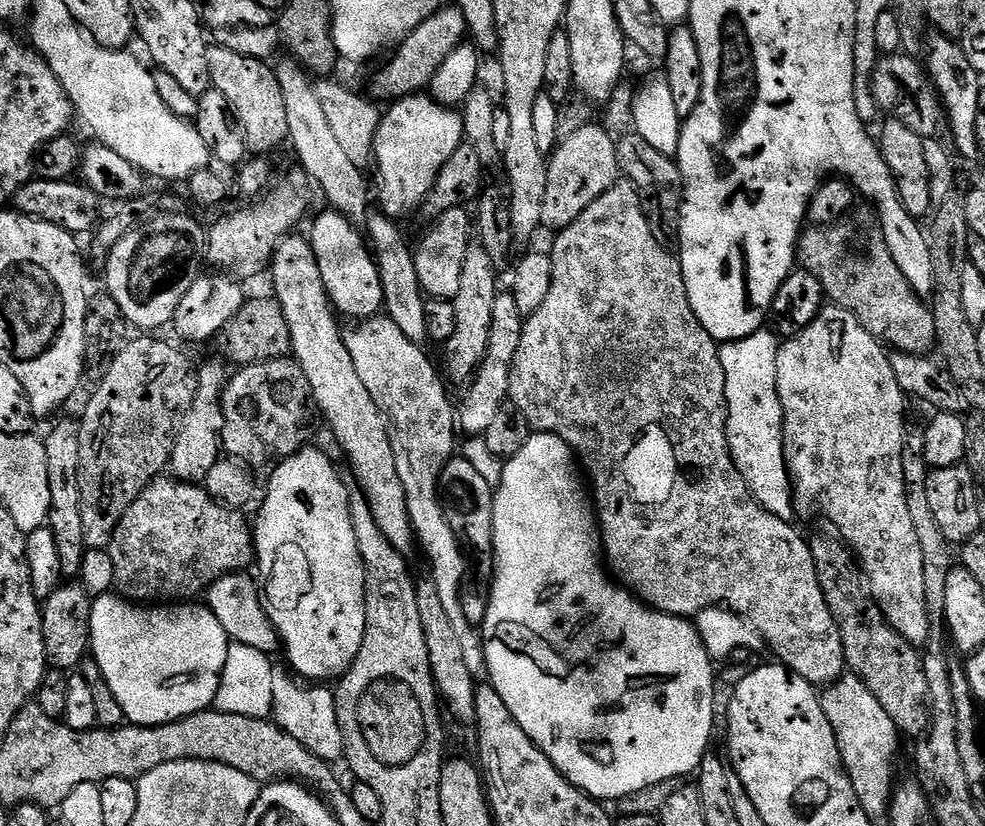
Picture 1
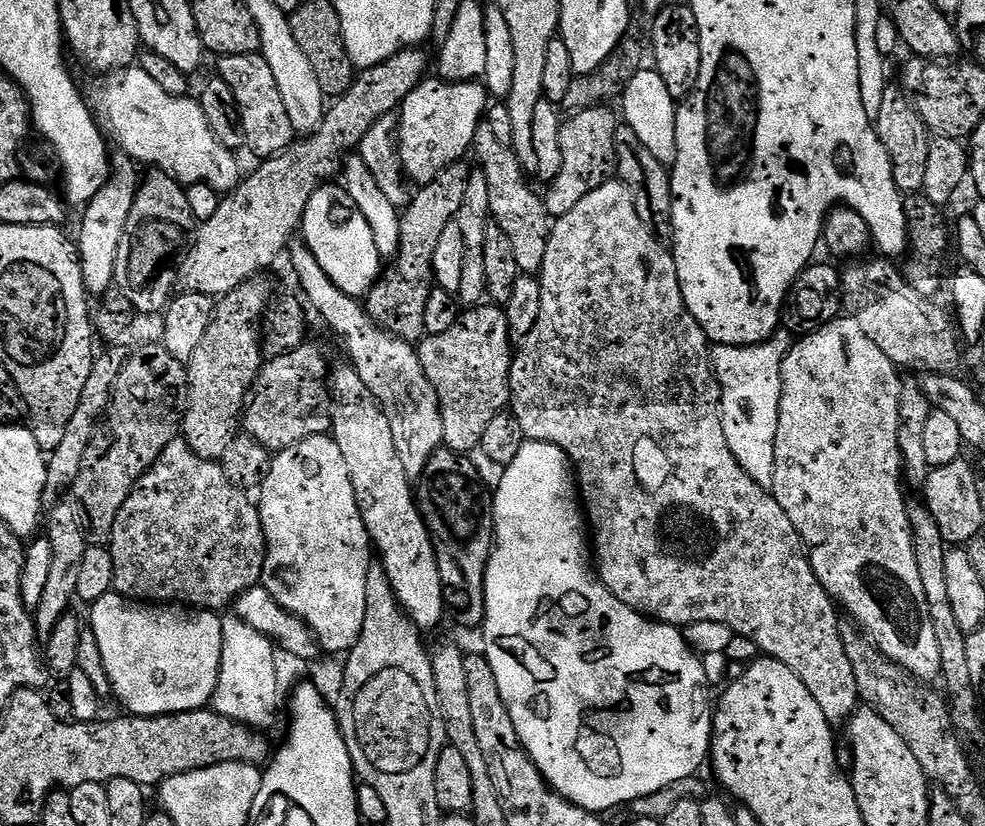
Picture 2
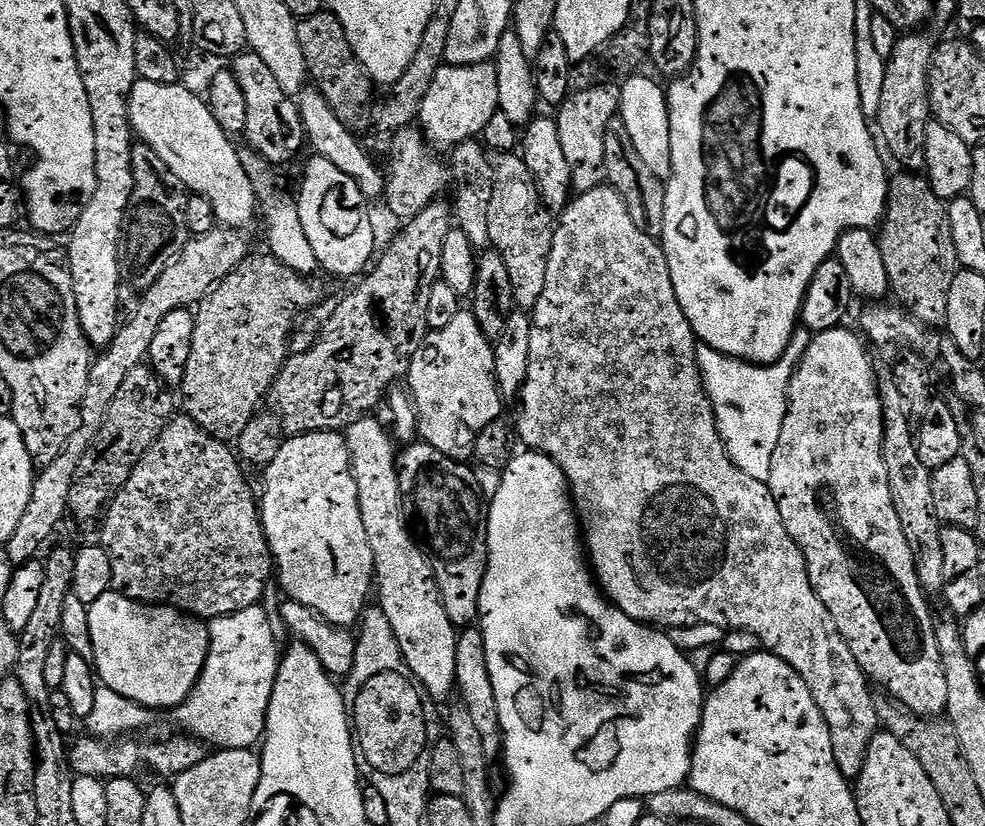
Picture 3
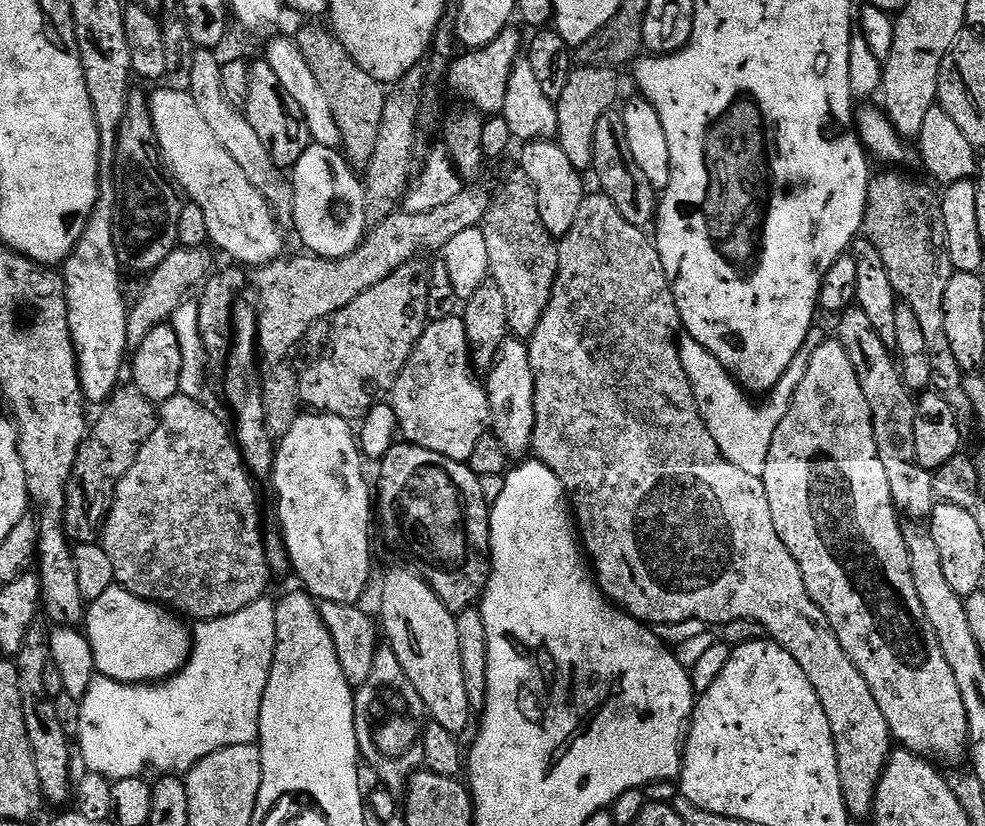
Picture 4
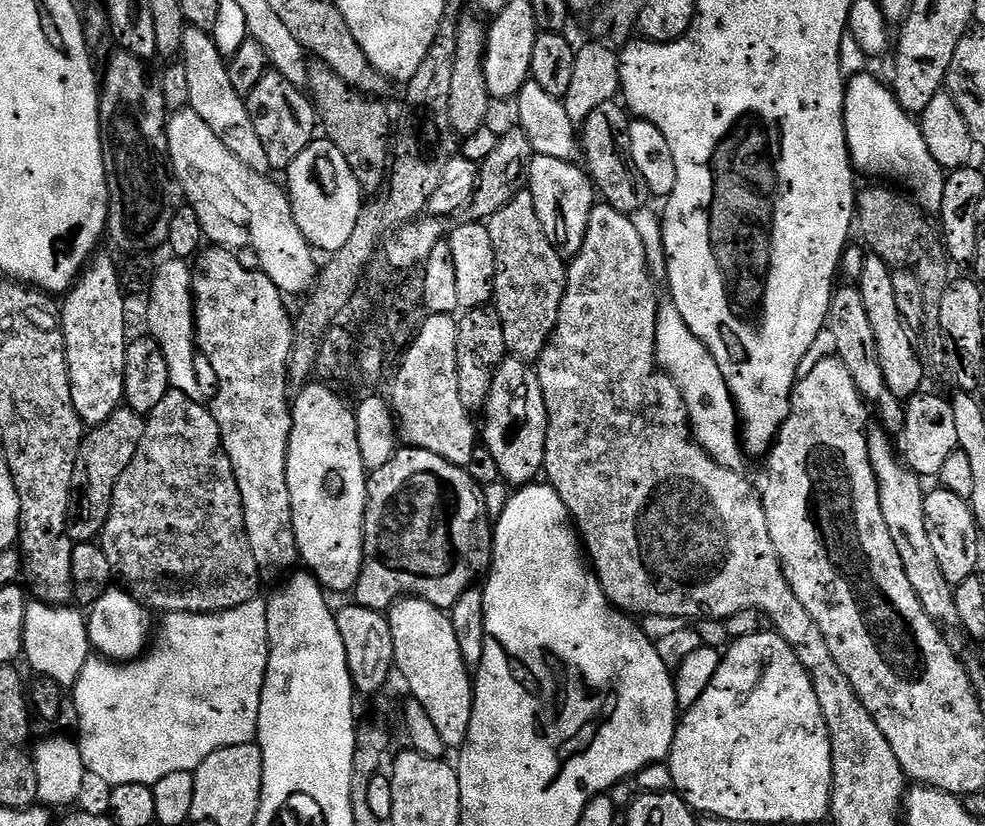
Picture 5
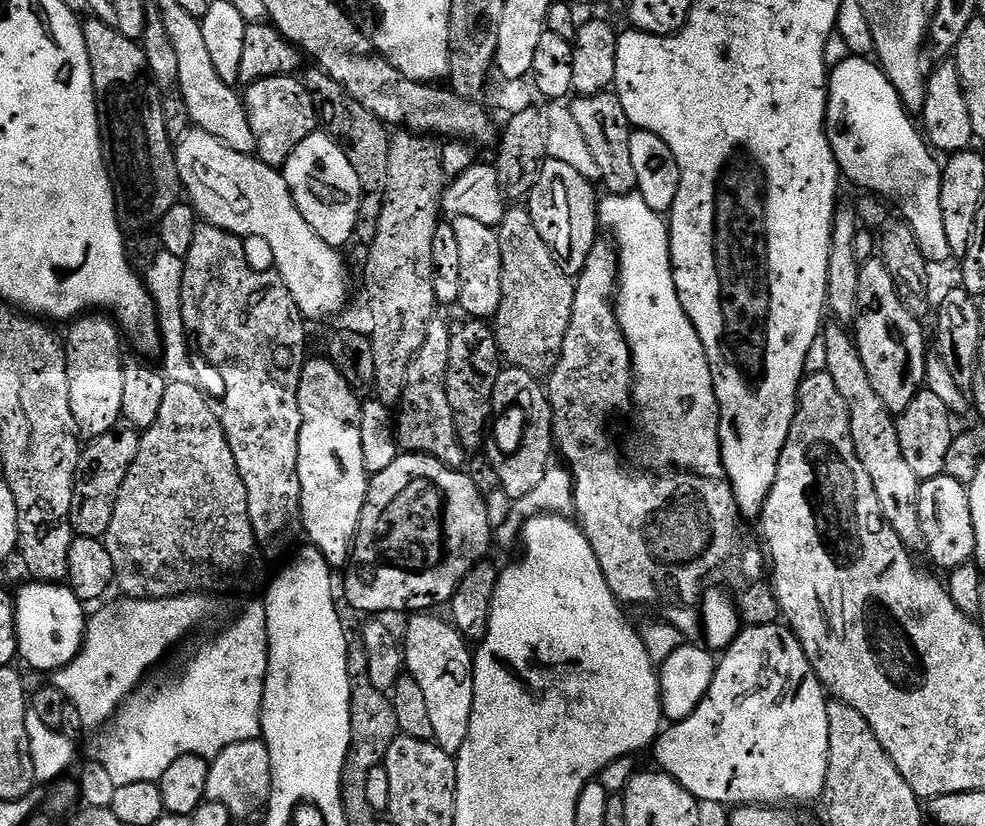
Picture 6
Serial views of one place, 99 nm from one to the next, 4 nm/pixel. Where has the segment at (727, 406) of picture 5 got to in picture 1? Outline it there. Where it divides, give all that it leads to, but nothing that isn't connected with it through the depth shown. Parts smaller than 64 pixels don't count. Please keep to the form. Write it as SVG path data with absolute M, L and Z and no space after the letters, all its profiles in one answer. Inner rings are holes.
M761 330L741 340L729 340L719 345L722 370L726 374L726 402L728 403L728 445L750 494L764 509L778 518L791 521L794 516L792 479L784 461L784 411L778 398L776 367L781 341L772 330Z

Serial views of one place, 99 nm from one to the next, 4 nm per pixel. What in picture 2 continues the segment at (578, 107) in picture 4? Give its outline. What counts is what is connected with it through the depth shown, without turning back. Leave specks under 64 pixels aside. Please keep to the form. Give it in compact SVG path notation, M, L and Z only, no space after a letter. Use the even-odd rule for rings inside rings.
M601 106L587 108L581 112L571 113L561 123L562 134L562 170L558 170L558 178L547 185L548 193L542 199L549 217L570 214L574 205L582 202L590 190L598 190L608 180L613 179L616 171L616 126L618 116L611 112L611 107Z

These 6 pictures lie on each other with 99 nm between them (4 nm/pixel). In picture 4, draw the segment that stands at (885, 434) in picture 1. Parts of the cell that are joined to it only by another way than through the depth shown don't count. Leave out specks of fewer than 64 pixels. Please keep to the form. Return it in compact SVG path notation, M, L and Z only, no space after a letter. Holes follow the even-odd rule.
M832 338L825 344L815 345L814 358L810 358L810 366L806 366L806 375L802 377L802 383L798 385L798 390L790 402L790 410L786 410L786 418L782 418L778 430L774 430L774 442L770 442L770 454L766 458L766 470L762 479L766 486L766 498L770 498L770 514L774 514L774 530L778 530L778 538L786 542L786 550L790 550L794 562L798 564L798 570L802 572L810 598L814 598L822 614L826 614L842 650L846 650L850 662L854 662L862 678L866 678L874 694L874 702L878 702L882 714L886 717L893 741L903 751L912 752L915 756L925 758L941 756L944 760L963 761L968 746L965 707L962 706L962 698L958 684L954 682L954 674L950 666L946 666L946 658L938 646L935 634L926 622L926 614L922 614L922 602L918 602L918 590L914 590L914 580L910 575L902 520L895 504L892 503L890 482L886 479L886 469L878 458L878 446L874 446L874 422L870 414L870 402L866 402L866 394L862 394L862 382L858 382L858 374L854 374L854 362L850 362L850 354L846 354L839 339Z

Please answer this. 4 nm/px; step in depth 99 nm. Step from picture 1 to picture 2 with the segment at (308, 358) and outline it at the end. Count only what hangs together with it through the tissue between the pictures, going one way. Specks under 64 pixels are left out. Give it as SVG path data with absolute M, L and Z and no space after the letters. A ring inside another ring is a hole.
M345 366L331 373L330 396L336 399L340 409L335 409L332 422L331 437L336 441L338 450L342 450L342 459L346 462L346 470L350 470L350 482L354 486L354 498L360 511L362 522L372 539L372 547L379 563L384 565L390 578L390 586L404 608L404 613L412 619L421 630L436 628L440 619L445 619L444 583L438 570L438 558L432 545L432 536L428 532L426 522L422 518L420 508L416 505L414 495L414 480L407 476L402 466L402 458L398 458L398 450L394 446L394 434L390 430L390 418L377 404L376 400L366 390L366 382L356 373L356 369Z

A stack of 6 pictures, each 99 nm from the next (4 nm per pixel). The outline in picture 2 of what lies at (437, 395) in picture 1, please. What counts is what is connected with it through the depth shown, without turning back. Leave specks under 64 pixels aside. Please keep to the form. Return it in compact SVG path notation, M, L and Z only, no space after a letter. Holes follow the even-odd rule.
M303 242L291 245L292 272L304 291L303 299L310 305L311 311L321 316L328 323L328 328L344 343L348 351L351 367L366 382L366 390L375 398L377 404L390 418L390 430L394 434L394 446L398 450L398 458L402 458L402 466L408 477L419 479L426 470L426 462L435 452L441 451L444 443L442 434L442 414L440 403L426 378L426 370L422 370L419 351L409 341L401 340L387 328L375 324L359 299L348 296L318 266L318 258Z

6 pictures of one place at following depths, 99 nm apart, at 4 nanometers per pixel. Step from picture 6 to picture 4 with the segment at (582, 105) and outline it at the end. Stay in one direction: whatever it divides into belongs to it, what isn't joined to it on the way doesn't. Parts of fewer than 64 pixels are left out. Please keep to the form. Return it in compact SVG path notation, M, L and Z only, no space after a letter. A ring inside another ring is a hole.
M619 111L607 112L598 118L598 130L594 130L594 158L591 171L596 172L596 180L600 183L599 191L618 206L618 214L626 218L634 226L647 229L655 221L658 211L658 189L650 186L646 174L634 162L634 154L630 154L630 142L626 138L626 122Z

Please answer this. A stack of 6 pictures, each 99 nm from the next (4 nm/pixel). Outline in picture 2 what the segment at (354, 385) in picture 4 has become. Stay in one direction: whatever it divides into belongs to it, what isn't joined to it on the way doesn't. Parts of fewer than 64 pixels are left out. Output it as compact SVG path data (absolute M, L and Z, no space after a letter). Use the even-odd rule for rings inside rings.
M457 162L438 173L430 183L413 195L407 208L400 214L400 245L394 257L396 269L385 271L376 285L368 291L366 311L368 317L381 328L387 328L401 340L419 342L426 333L423 318L426 302L434 287L432 263L438 238L446 226L454 223L458 210L466 198L466 182L470 171L467 163ZM306 342L298 350L290 350L290 354L271 357L261 367L244 399L243 431L272 454L286 450L308 436L331 433L333 417L330 408L328 412L324 405L329 376L330 367L312 342Z

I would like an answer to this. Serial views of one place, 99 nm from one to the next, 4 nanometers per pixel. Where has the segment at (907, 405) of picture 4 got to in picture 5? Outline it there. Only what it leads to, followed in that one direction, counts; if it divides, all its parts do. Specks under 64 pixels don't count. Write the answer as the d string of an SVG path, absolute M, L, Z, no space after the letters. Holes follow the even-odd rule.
M844 282L833 291L830 298L830 310L826 321L827 335L832 335L835 355L850 370L850 378L858 386L861 396L876 411L879 427L889 434L899 434L904 429L905 401L896 397L886 386L886 376L882 374L882 362L878 358L878 342L874 342L874 330L870 318L866 315L866 305L862 303L859 287L852 282Z

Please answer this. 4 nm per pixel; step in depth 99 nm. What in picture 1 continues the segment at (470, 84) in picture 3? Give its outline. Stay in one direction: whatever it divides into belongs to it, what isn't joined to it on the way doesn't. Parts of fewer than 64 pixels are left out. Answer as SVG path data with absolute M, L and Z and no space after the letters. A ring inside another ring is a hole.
M417 94L414 96L407 96L406 98L402 98L401 100L395 101L391 105L392 108L389 112L385 111L380 118L380 125L378 126L378 130L376 131L376 141L372 143L372 149L374 150L374 154L376 155L376 159L374 161L374 173L376 172L376 184L374 180L374 188L380 191L380 204L382 207L383 215L391 216L393 218L401 218L400 216L408 216L412 211L419 209L425 198L430 194L430 190L434 186L434 182L438 178L438 174L442 170L442 166L446 166L446 161L450 159L450 154L454 154L454 150L458 150L461 144L465 143L464 138L464 118L463 115L455 107L439 104L436 100L433 100L431 95L428 94Z

